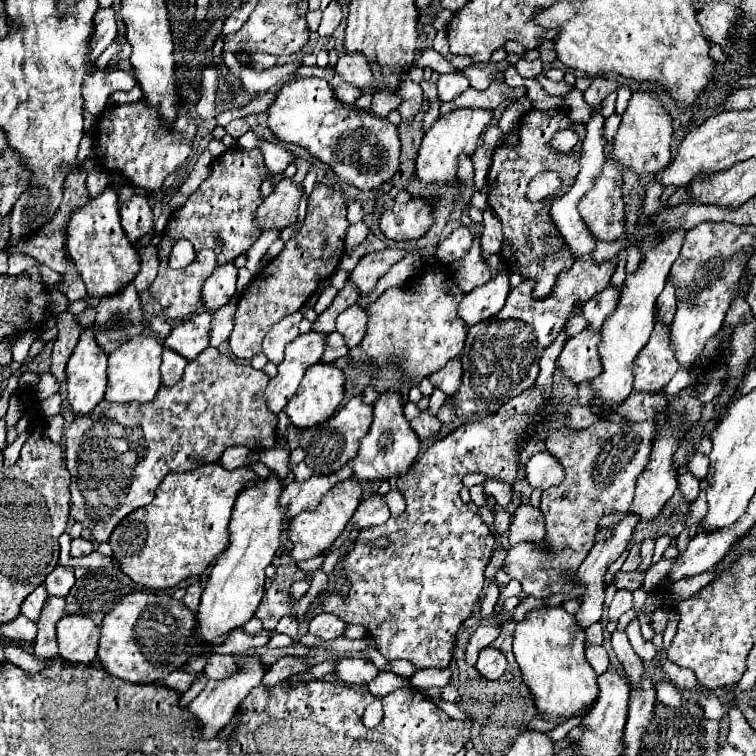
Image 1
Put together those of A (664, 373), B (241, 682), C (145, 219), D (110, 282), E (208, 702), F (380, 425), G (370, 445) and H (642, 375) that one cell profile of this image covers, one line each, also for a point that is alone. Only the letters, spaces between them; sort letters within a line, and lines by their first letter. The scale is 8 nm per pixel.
A H
B E
C
D
F G

